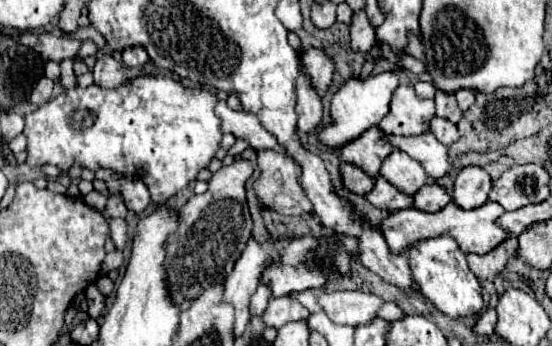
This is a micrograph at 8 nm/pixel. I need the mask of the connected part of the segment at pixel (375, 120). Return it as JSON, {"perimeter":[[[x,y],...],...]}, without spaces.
{"perimeter":[[[401,68],[377,74],[377,76],[369,76],[363,82],[357,80],[357,78],[347,80],[347,84],[341,86],[339,92],[331,100],[331,118],[333,118],[333,124],[319,132],[319,140],[323,144],[327,144],[327,146],[341,148],[347,140],[355,140],[367,128],[371,128],[373,124],[379,124],[379,120],[389,112],[389,102],[391,102],[393,90],[399,86],[399,72],[401,72]]]}

